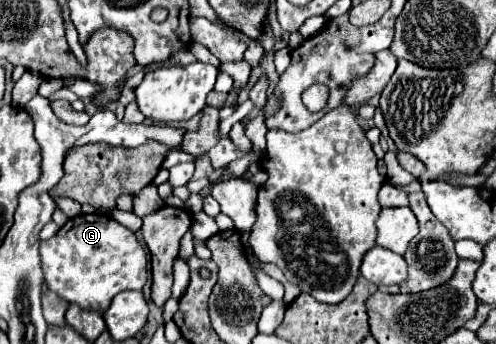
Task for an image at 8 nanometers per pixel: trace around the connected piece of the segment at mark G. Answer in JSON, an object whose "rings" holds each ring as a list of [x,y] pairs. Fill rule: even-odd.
{"rings":[[[93,213],[93,215],[77,215],[73,219],[69,219],[55,237],[41,241],[39,245],[39,255],[41,255],[41,269],[45,275],[45,283],[47,287],[57,293],[59,297],[63,297],[69,303],[79,305],[81,309],[87,311],[99,311],[105,313],[109,309],[111,299],[127,289],[133,291],[141,291],[145,281],[147,281],[147,255],[141,247],[141,243],[137,241],[135,233],[129,231],[125,225],[117,223],[113,217],[101,215],[101,213]]]}

